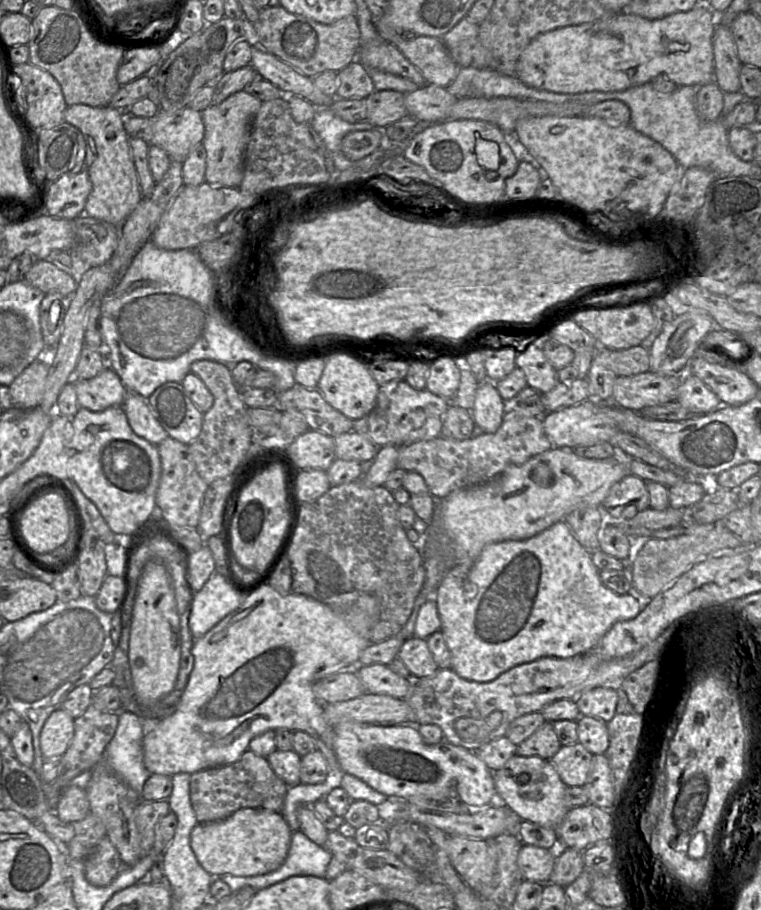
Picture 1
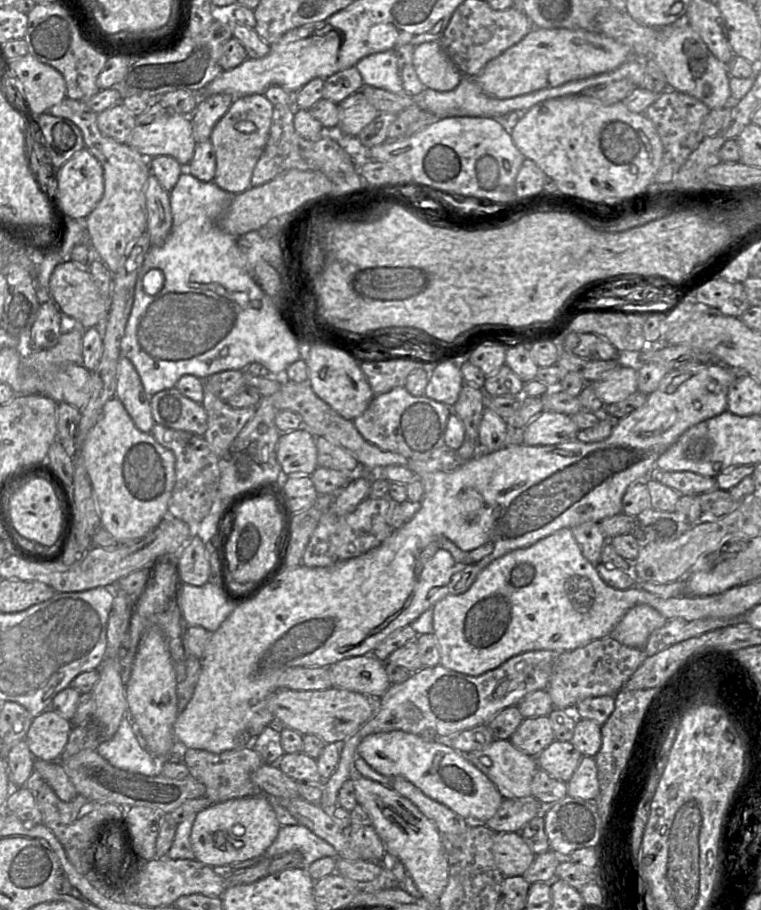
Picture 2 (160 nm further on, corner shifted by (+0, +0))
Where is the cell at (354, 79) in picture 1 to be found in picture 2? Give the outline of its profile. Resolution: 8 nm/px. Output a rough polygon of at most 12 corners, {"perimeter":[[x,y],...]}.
{"perimeter":[[356,66],[325,79],[323,99],[339,104],[364,86]]}

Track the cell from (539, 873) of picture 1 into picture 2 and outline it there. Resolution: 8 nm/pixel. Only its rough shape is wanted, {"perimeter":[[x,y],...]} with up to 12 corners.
{"perimeter":[[519,832],[497,833],[492,853],[504,877],[522,876],[535,855]]}

